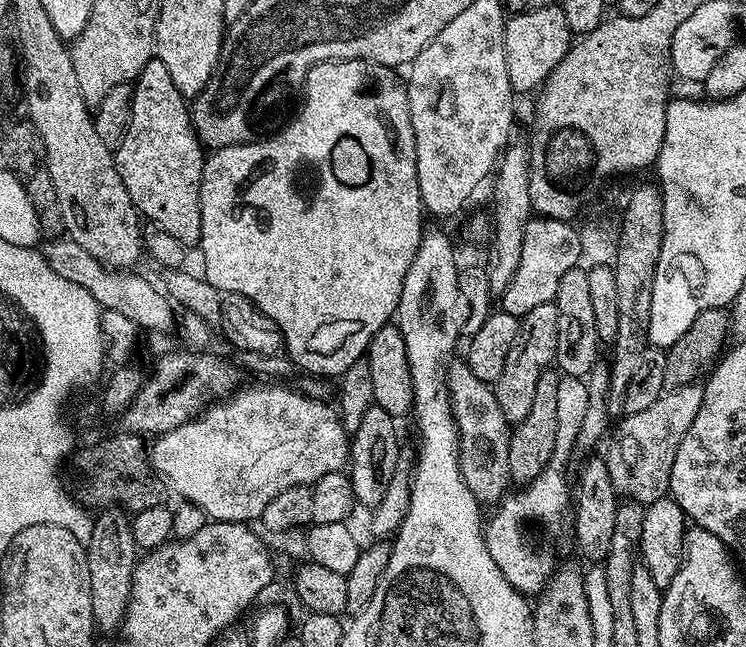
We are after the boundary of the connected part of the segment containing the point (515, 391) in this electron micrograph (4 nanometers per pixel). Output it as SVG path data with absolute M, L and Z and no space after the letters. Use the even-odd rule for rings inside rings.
M555 303L543 304L530 310L530 314L520 317L518 338L514 346L510 346L510 354L506 354L506 362L502 366L502 374L498 374L494 385L498 406L502 406L502 414L509 425L515 426L522 418L526 418L530 402L534 402L534 386L538 386L540 375L553 367L557 346L558 310Z

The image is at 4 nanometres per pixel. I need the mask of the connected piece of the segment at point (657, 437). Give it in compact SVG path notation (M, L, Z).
M693 382L678 386L665 391L643 408L629 411L619 421L621 424L617 426L616 433L615 428L611 433L612 441L611 436L607 441L608 452L603 453L603 458L610 470L610 482L614 482L621 497L647 506L658 498L669 495L674 454L678 454L678 446L682 446L682 438L686 438L686 430L690 430L694 418L698 415L698 406L702 406L703 397L703 383Z

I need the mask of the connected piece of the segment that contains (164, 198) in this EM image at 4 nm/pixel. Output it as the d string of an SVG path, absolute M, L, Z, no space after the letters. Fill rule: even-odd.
M148 60L132 84L128 129L120 145L114 149L114 155L118 174L122 174L122 183L126 186L126 194L130 194L141 217L147 223L162 226L162 230L167 230L171 236L178 238L178 242L186 246L199 245L202 234L200 183L204 173L206 149L196 137L189 101L178 90L178 86L174 86L170 70L166 70L166 66L162 66L160 60Z

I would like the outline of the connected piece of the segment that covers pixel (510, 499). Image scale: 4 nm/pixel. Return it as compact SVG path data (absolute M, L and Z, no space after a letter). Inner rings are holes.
M559 462L547 464L534 479L529 480L511 496L505 495L504 516L496 524L504 532L485 531L484 541L494 558L494 566L502 570L506 582L514 590L532 598L544 591L557 571L556 555L560 552L560 539L570 528L570 484L564 481L564 468Z

